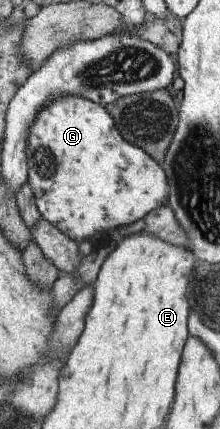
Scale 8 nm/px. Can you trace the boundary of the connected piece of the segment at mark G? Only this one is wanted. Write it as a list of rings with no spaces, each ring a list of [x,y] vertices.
[[[77,95],[55,99],[40,112],[28,140],[28,167],[28,181],[36,192],[42,218],[78,243],[101,230],[109,232],[146,218],[168,200],[168,174],[162,165],[148,152],[125,140],[105,106]]]

